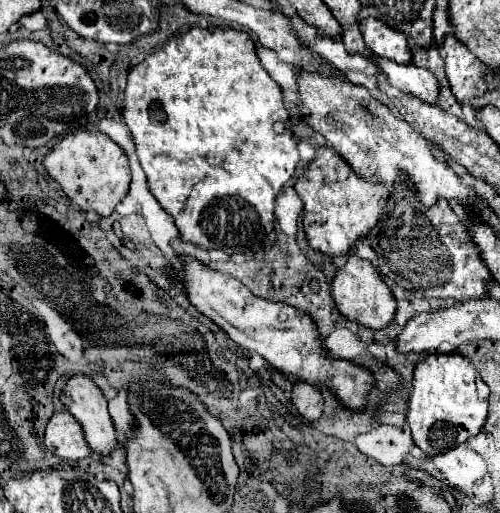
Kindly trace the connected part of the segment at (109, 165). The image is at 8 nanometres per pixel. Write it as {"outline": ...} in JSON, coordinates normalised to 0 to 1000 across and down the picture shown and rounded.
{"outline":[[[150,253],[134,261],[86,308],[86,327],[126,366],[138,390],[146,390],[162,409],[186,409],[198,421],[218,421],[230,409],[234,394],[242,394],[254,378],[262,355],[262,331],[250,296],[202,257],[186,261],[174,253]]]}

